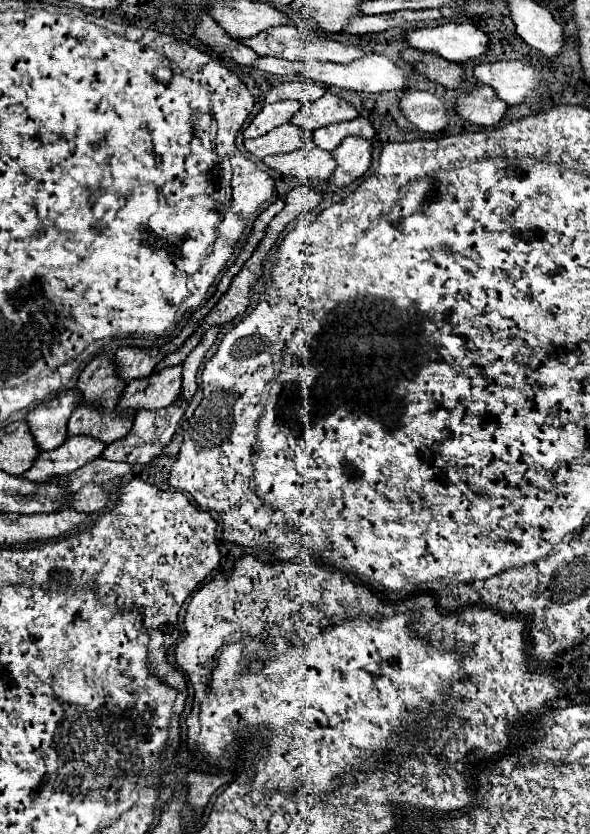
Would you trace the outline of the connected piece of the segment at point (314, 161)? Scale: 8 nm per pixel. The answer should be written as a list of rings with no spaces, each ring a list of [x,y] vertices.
[[[299,148],[289,154],[275,154],[263,158],[263,162],[285,174],[285,176],[297,176],[301,180],[329,180],[329,176],[335,172],[337,162],[331,152],[325,152],[321,148]]]

